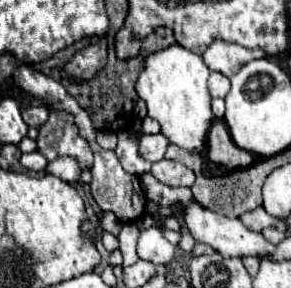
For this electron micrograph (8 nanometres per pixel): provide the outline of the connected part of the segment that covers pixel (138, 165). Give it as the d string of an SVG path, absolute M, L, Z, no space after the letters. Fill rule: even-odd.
M126 132L118 134L118 146L114 152L116 152L122 168L126 168L126 172L130 172L134 176L140 176L140 174L150 170L150 162L146 162L138 154L138 142L130 140L130 136Z

